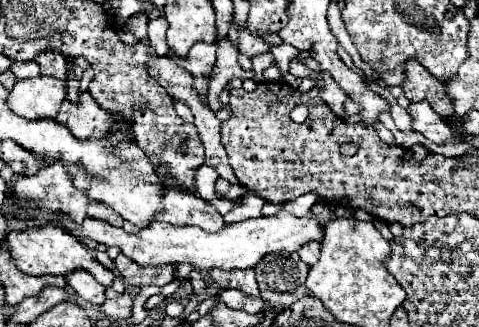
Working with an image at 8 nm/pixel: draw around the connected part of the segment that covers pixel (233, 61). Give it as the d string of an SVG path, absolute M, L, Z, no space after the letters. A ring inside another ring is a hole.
M224 39L224 41L218 41L218 59L216 59L216 67L214 67L212 77L210 77L210 91L208 91L208 107L214 113L220 111L218 95L222 93L222 89L226 87L226 83L232 77L254 80L252 72L240 69L238 49L230 43L230 39Z

